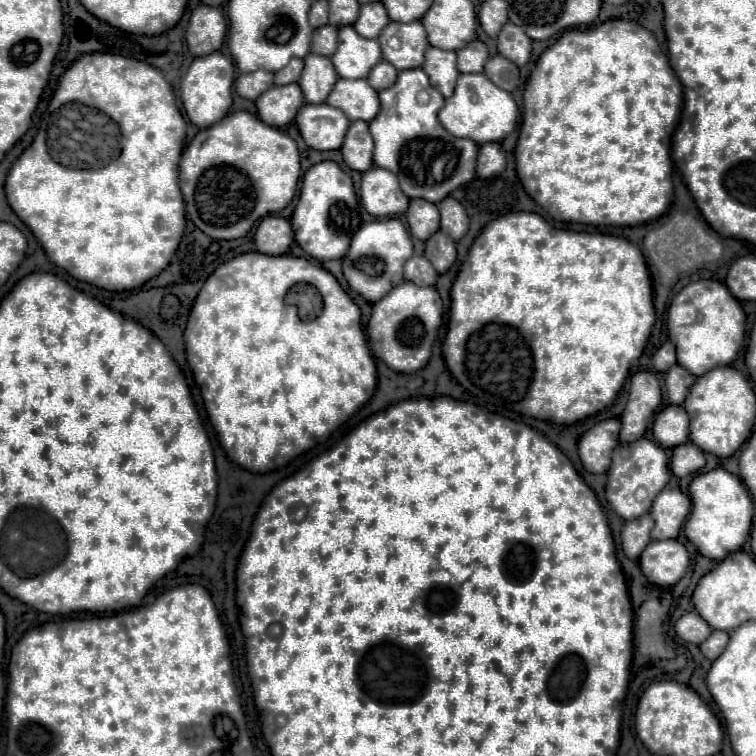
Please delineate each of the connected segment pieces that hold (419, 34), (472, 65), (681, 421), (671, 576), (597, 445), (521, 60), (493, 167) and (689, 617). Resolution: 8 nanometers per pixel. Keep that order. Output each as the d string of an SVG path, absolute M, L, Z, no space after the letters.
M390 21L380 33L378 43L382 47L384 59L392 63L398 71L416 69L424 63L424 53L428 49L428 39L424 25L420 21L394 23Z
M474 39L464 49L458 51L458 71L460 73L480 73L488 59L488 49L482 41Z
M668 405L654 417L654 439L662 447L676 447L688 441L688 413L680 405Z
M676 539L652 541L640 555L642 573L650 583L658 587L676 585L690 565L690 555L686 547Z
M608 419L590 429L578 443L578 455L588 473L606 473L612 449L618 443L620 421Z
M506 23L498 35L498 51L506 59L522 67L532 55L532 39L518 25Z
M488 143L480 147L478 155L478 177L494 177L506 169L506 155L500 143Z
M696 611L682 615L682 617L676 621L674 629L676 629L676 635L678 635L682 641L694 643L694 645L700 645L702 641L706 641L708 635L712 633L710 625L708 625Z

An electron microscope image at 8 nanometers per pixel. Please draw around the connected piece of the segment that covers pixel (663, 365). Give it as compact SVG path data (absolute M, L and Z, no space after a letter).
M666 341L656 353L654 353L654 369L660 373L666 373L676 363L676 349L670 341Z

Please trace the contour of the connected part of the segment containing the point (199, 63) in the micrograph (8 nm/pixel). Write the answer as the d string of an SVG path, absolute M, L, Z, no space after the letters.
M218 51L206 57L196 57L180 83L180 99L188 119L200 129L208 129L216 121L224 119L232 105L232 83L234 83L234 63L230 57Z

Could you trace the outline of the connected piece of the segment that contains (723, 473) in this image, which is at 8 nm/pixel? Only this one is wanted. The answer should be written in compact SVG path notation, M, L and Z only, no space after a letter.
M718 467L708 473L700 473L690 483L690 497L692 497L692 513L686 521L686 537L688 541L708 559L722 561L728 553L736 553L744 545L750 535L754 505L750 493L744 489L742 481L728 473L726 469Z

